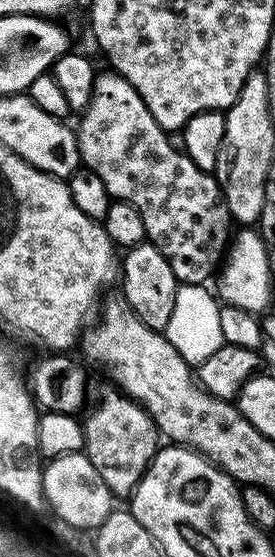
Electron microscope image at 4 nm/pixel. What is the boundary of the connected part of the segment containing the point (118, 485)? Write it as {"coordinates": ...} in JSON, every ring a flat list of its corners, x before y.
{"coordinates":[[119,397,116,403,109,404,103,419,111,428,99,432,88,430,85,435,85,454,97,469,97,473,101,473,112,496,127,497,142,481,147,467,155,457,157,443,151,440,153,424,142,406,126,397]]}

